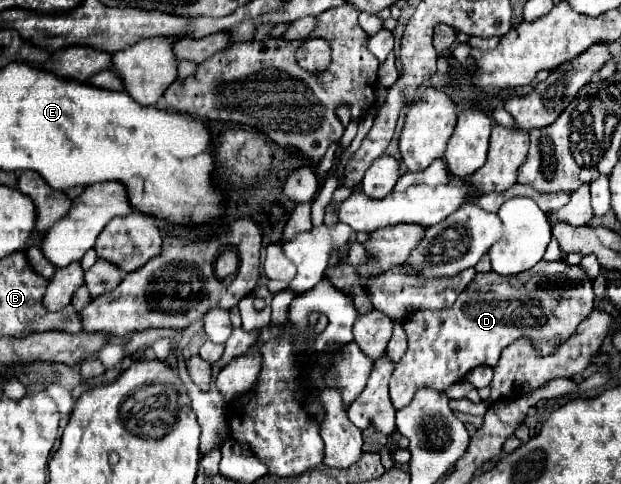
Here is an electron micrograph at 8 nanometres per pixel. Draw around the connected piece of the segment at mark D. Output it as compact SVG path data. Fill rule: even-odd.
M564 260L540 262L538 272L526 270L518 274L518 280L524 280L524 284L506 284L504 280L510 276L500 276L496 272L478 274L478 280L482 278L488 282L472 282L452 308L434 312L418 310L404 322L408 350L396 364L390 378L390 398L396 410L408 406L420 388L444 392L476 366L486 364L494 368L502 350L520 338L528 338L532 344L536 344L536 352L542 356L552 354L554 350L548 346L548 340L558 338L560 344L564 344L580 322L584 322L594 310L594 280L580 264L572 266ZM542 264L550 266L544 268Z

